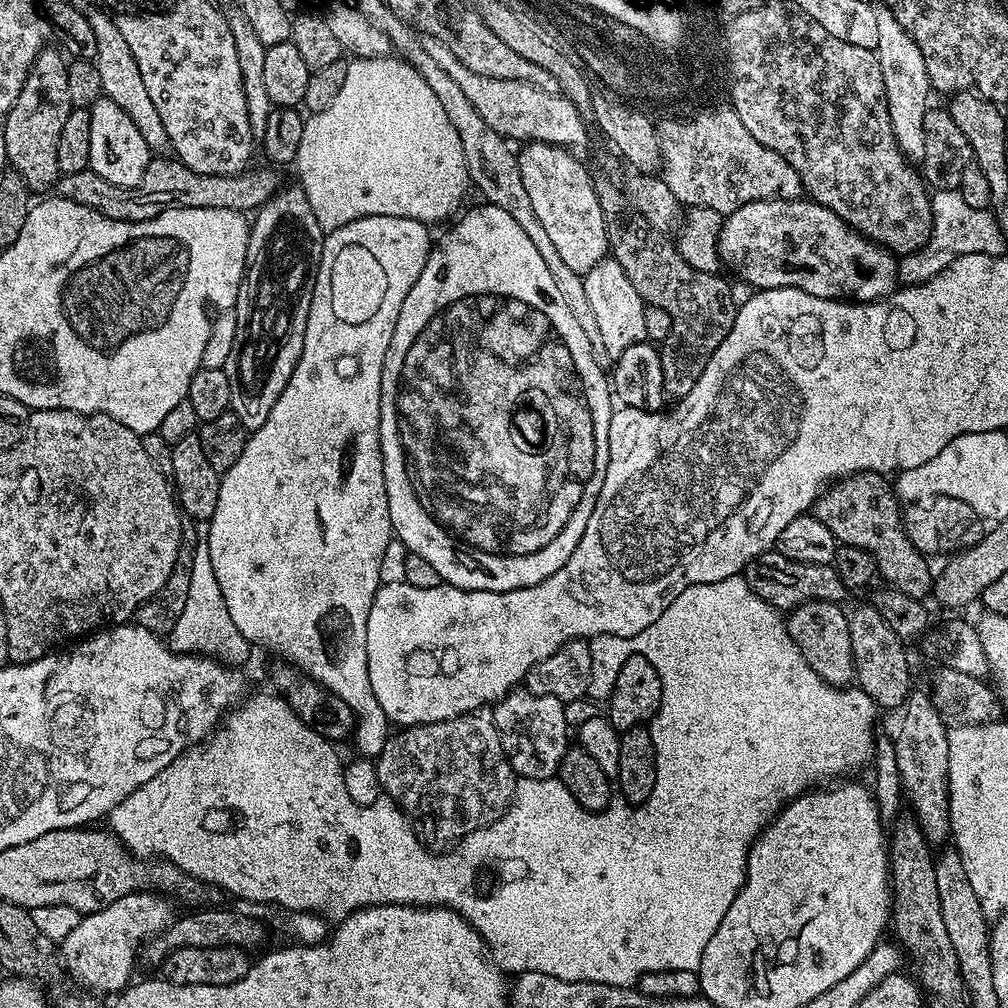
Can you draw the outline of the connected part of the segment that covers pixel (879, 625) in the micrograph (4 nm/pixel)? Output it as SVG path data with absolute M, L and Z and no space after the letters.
M871 606L856 608L848 616L850 626L850 648L854 654L856 674L855 683L860 683L860 692L869 696L877 709L903 709L909 703L910 693L913 691L912 672L908 669L908 652L903 640L890 630L890 626L878 614L878 610Z

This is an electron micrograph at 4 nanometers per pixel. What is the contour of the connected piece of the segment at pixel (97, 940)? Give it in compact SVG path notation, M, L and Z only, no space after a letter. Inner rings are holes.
M131 892L118 898L118 902L106 906L102 910L81 915L78 926L74 926L74 930L70 930L70 934L66 934L66 938L59 941L58 944L58 952L62 957L62 964L67 975L71 979L73 976L80 983L77 985L89 992L97 994L123 992L125 988L129 987L130 981L133 979L133 977L131 978L132 971L136 968L136 960L138 964L138 957L141 955L145 943L153 936L161 935L172 923L174 919L172 904L173 901L169 897L159 892Z

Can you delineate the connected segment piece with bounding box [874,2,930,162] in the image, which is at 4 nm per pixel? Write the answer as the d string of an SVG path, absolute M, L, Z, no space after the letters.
M880 2L875 5L875 10L878 18L878 46L874 51L882 70L882 82L886 86L890 126L901 152L909 161L920 162L926 154L926 134L922 130L922 122L930 107L926 62L922 58L922 50L918 50L918 42L914 42L912 35L896 21L888 7Z

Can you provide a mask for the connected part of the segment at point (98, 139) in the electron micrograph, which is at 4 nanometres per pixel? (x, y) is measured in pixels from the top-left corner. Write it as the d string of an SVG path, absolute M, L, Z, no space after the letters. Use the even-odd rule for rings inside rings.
M107 98L94 101L90 107L90 162L88 168L96 172L106 182L114 182L114 186L136 188L142 182L142 174L146 174L146 166L150 159L150 149L138 126L130 122L130 114L118 106L118 102Z

